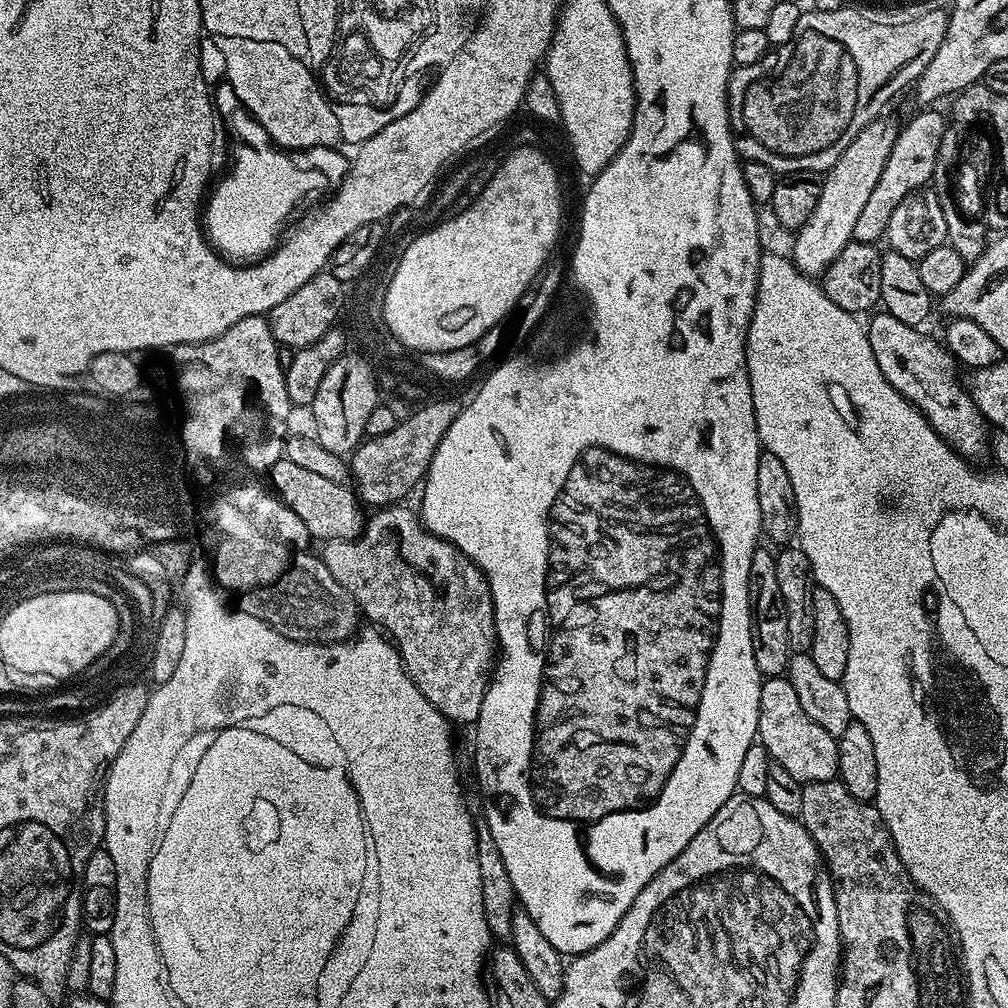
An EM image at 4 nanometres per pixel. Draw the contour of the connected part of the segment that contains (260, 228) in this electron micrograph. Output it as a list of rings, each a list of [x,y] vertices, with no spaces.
[[[245,146],[237,149],[236,157],[233,160],[231,157],[230,167],[215,181],[212,197],[211,192],[207,197],[206,216],[212,221],[209,224],[207,221],[206,236],[225,257],[252,262],[269,255],[277,247],[288,215],[308,200],[304,192],[310,197],[312,193],[308,188],[314,194],[320,192],[316,187],[320,184],[320,176],[316,176],[316,172],[300,172],[300,168],[292,168],[288,160],[280,160],[280,154],[274,154],[276,148],[272,146],[264,150]]]

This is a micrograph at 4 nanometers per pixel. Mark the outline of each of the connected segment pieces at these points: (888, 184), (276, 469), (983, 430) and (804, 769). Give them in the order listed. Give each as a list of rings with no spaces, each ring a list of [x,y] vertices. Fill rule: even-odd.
[[[920,110],[905,128],[901,127],[897,131],[894,150],[890,150],[890,158],[886,158],[886,166],[882,166],[878,183],[874,185],[861,216],[854,222],[852,239],[867,244],[883,241],[888,235],[890,218],[894,215],[898,202],[902,202],[902,198],[906,198],[911,192],[919,192],[933,183],[932,175],[935,172],[939,143],[942,141],[946,123],[942,113],[932,111],[936,110]]]
[[[281,458],[270,469],[272,484],[276,487],[275,495],[290,510],[294,510],[298,517],[302,518],[317,541],[319,539],[320,542],[353,539],[354,534],[359,533],[366,523],[366,516],[360,513],[362,504],[357,493],[344,482],[339,488],[332,488],[332,482],[324,484],[324,479],[320,480],[321,474],[312,476],[313,471],[304,472],[304,469],[305,467],[298,466],[296,462]],[[308,480],[316,480],[316,484],[320,484],[320,488],[308,488]],[[300,484],[304,484],[304,488],[300,488]]]
[[[885,310],[867,317],[866,331],[878,370],[882,370],[882,378],[886,378],[886,382],[890,382],[890,386],[894,386],[902,398],[906,398],[924,415],[932,429],[955,452],[965,458],[985,454],[990,444],[989,425],[976,408],[971,391],[960,385],[956,377],[957,360],[945,345],[939,339],[936,341],[923,336],[919,327],[906,325]]]
[[[774,676],[765,679],[760,686],[760,713],[758,714],[758,743],[766,746],[773,761],[782,766],[792,778],[802,785],[823,780],[835,780],[838,776],[838,746],[837,737],[826,734],[814,718],[808,717],[806,710],[798,703],[798,694],[794,694],[794,686],[784,676]]]

